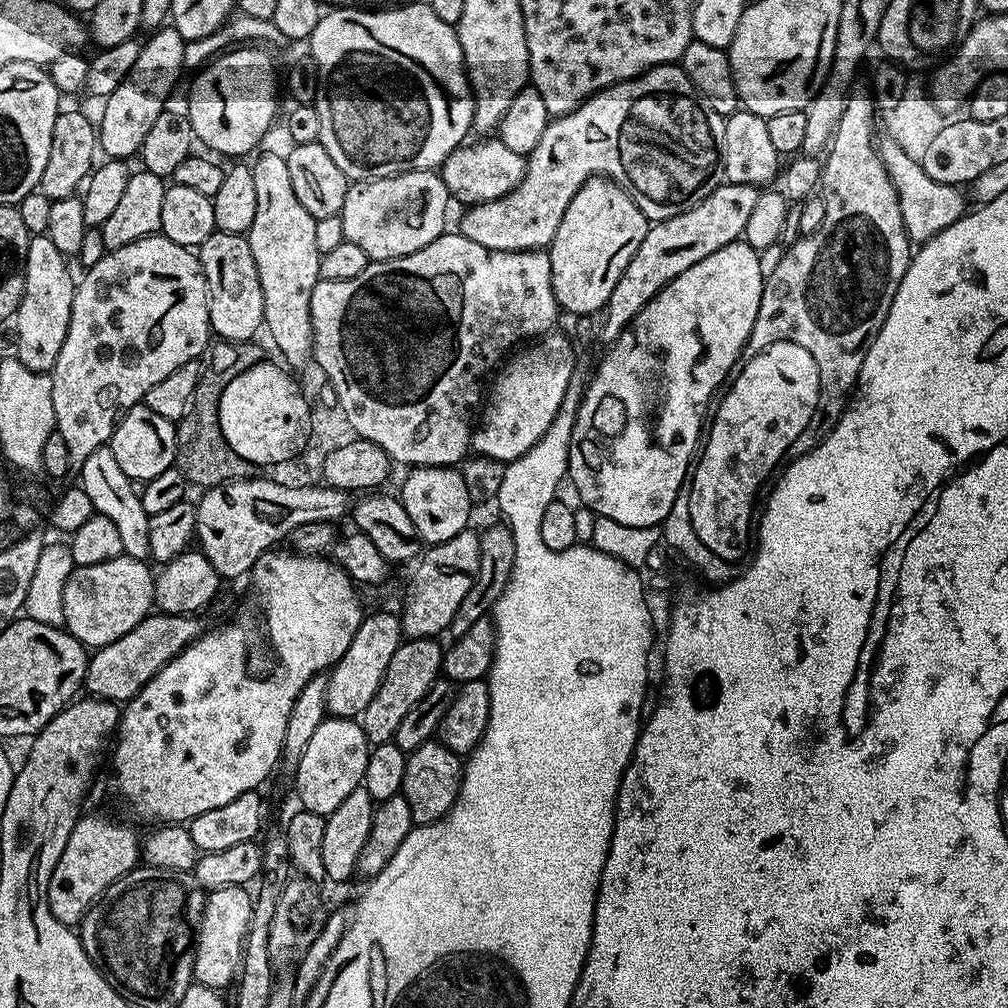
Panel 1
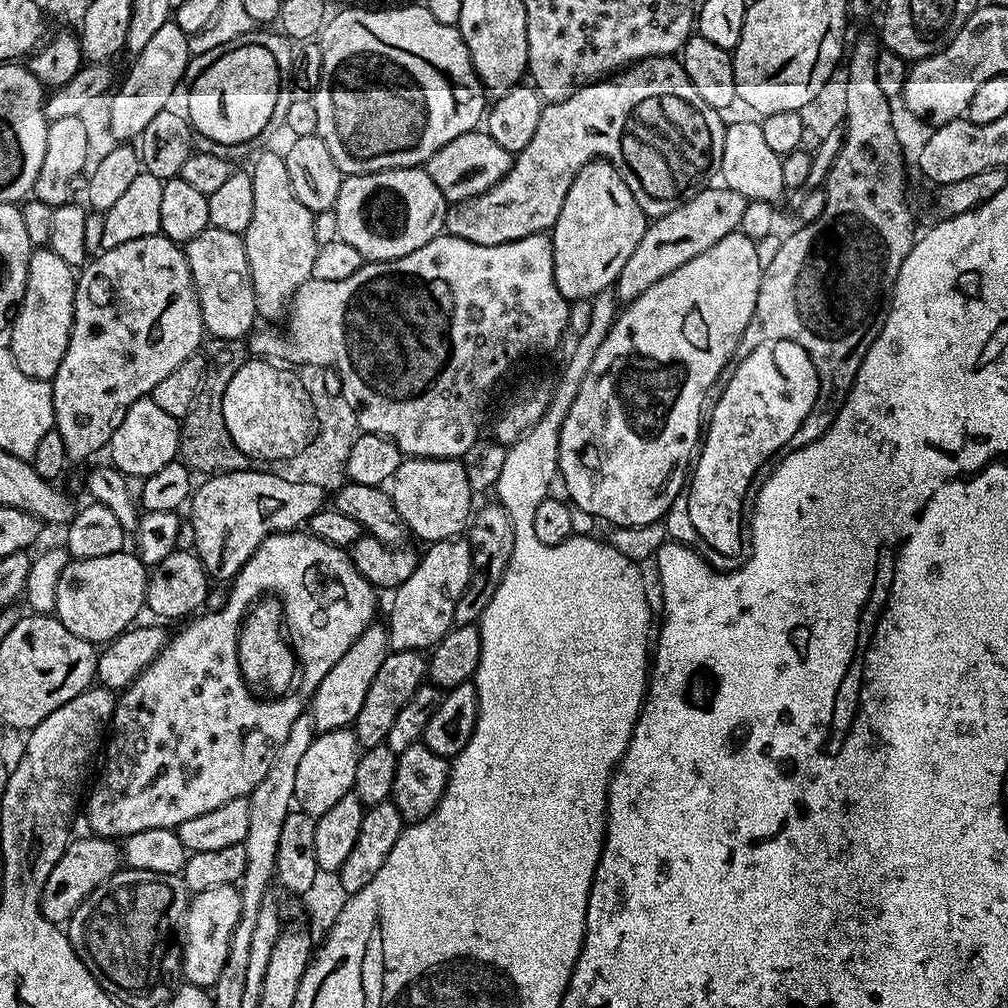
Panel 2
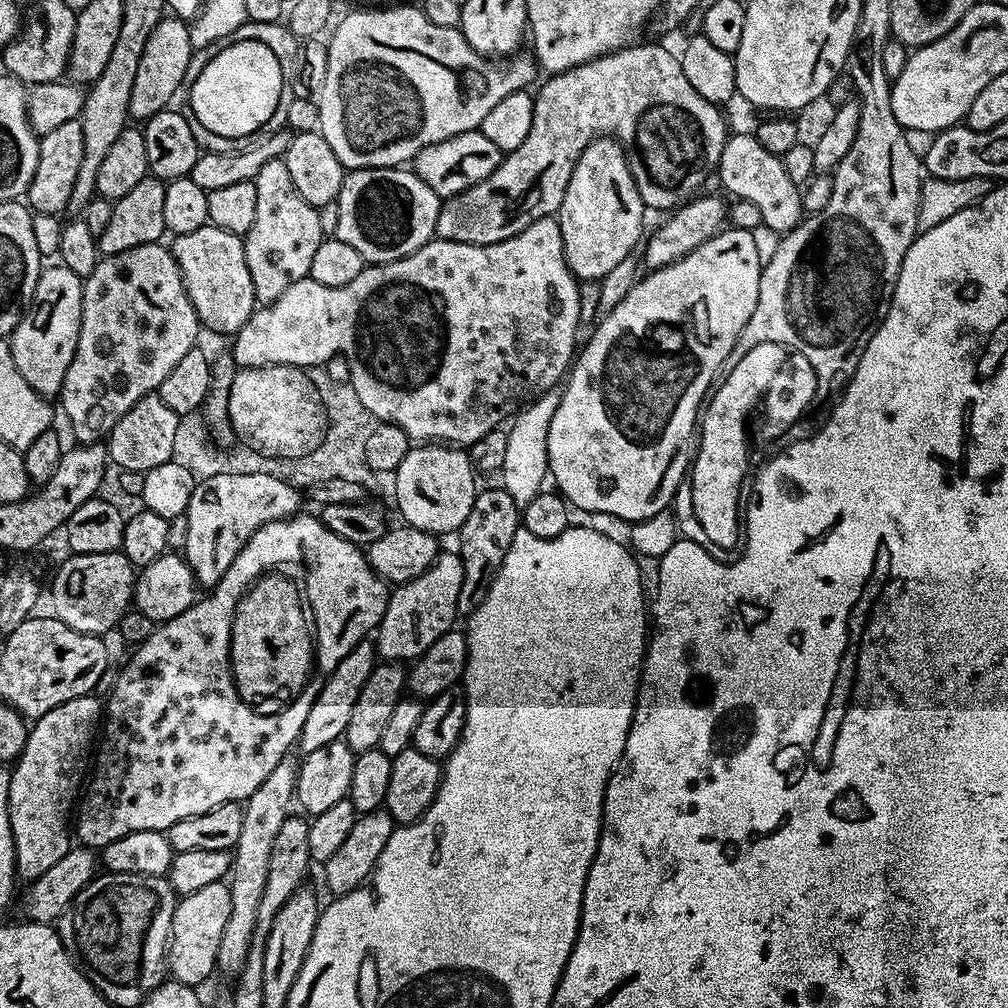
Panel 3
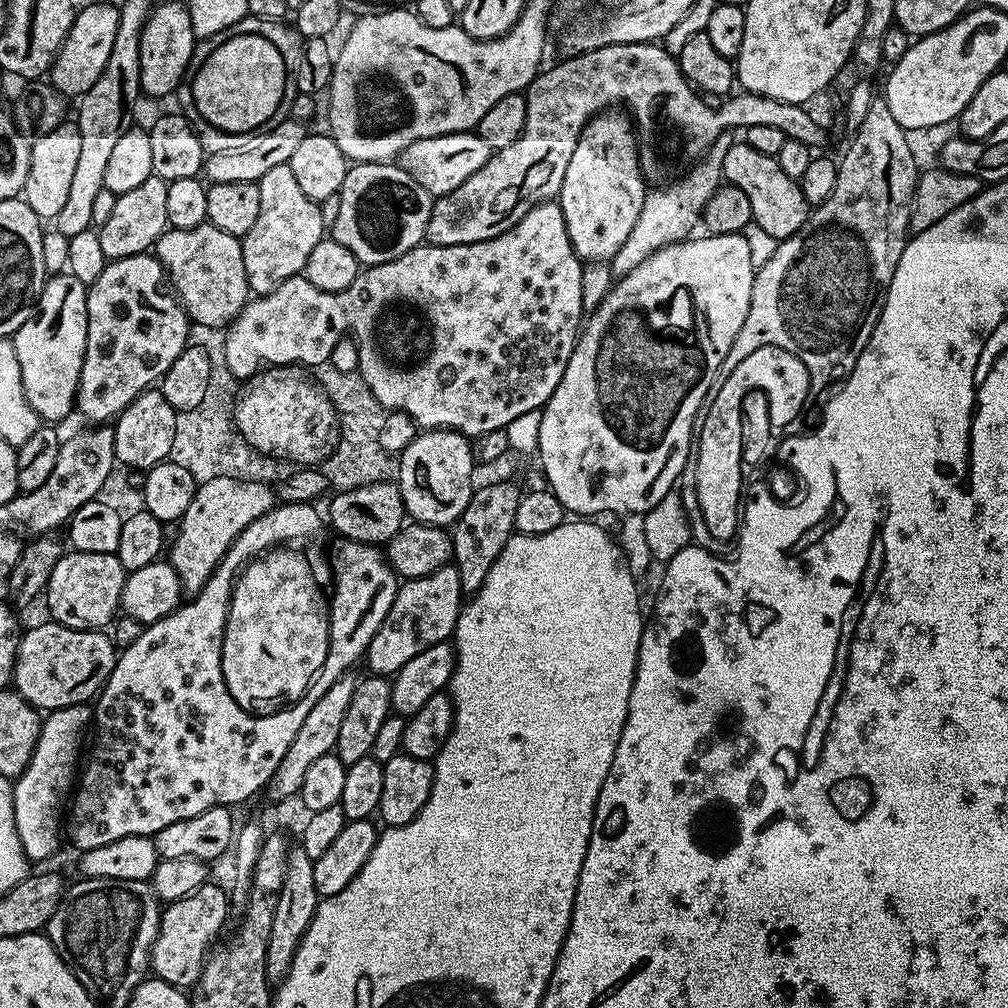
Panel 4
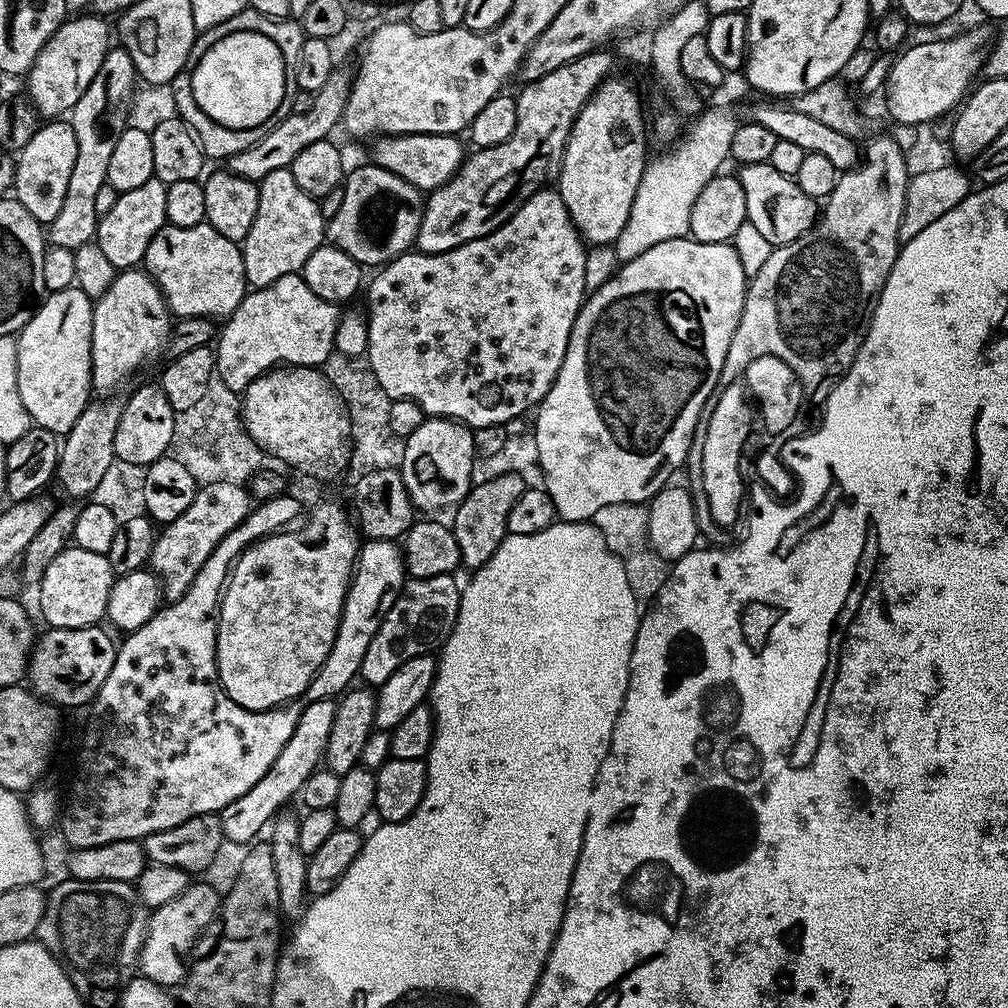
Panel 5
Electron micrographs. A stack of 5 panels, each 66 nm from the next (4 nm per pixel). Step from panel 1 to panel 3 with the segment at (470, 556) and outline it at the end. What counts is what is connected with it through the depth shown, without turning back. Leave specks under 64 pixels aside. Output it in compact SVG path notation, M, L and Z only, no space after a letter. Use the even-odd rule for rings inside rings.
M441 551L436 561L418 578L393 587L388 597L388 605L380 619L380 626L374 633L374 643L379 659L384 662L411 662L417 660L442 634L453 631L455 620L458 620L458 590L462 590L462 562L455 551Z

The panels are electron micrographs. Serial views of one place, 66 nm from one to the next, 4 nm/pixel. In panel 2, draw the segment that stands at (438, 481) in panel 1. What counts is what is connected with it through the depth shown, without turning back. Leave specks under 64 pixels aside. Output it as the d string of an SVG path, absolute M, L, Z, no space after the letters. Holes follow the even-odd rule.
M425 456L405 459L390 481L390 495L409 533L423 542L459 537L469 527L474 512L474 491L459 459L435 460Z

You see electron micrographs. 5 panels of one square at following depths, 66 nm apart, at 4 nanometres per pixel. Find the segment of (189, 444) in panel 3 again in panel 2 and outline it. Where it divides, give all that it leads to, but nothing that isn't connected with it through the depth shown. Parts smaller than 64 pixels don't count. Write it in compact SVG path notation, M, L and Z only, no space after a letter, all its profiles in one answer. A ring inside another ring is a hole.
M318 364L318 370L320 369L324 374L324 390L320 390L320 402L316 400L316 396L310 397L317 424L313 442L290 458L269 461L268 470L289 483L309 483L322 486L325 490L334 490L345 481L346 462L358 434L358 425L353 408L346 402L343 394L334 395L326 390L327 368Z

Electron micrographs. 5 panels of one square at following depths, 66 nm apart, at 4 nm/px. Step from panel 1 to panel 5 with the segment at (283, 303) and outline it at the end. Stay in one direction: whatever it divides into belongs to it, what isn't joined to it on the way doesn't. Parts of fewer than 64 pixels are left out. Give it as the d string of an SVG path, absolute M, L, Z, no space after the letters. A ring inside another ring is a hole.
M291 167L270 170L270 174L258 181L258 187L258 210L242 241L244 278L253 289L265 288L278 278L299 273L306 258L326 240L326 222L320 213L320 201L294 182Z

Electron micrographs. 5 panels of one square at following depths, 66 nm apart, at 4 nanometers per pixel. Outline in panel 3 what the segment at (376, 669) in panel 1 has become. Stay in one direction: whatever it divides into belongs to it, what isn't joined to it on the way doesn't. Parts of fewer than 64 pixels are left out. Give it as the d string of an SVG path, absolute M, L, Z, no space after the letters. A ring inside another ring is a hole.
M371 639L358 642L334 670L324 676L322 690L314 698L314 706L310 706L310 714L306 714L306 722L302 722L302 730L298 741L301 753L307 754L314 750L322 750L330 742L341 739L346 730L346 722L350 722L350 713L354 710L354 702L358 702L358 694L362 686L366 686L366 678L375 670L378 653Z

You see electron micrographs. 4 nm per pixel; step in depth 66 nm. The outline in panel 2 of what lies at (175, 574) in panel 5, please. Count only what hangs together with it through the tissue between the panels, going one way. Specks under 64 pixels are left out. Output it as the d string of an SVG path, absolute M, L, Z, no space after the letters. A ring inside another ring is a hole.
M269 470L254 471L209 475L195 485L190 497L194 551L213 581L231 581L263 540L276 532L307 525L309 518L325 507L326 490L322 486L289 483Z

